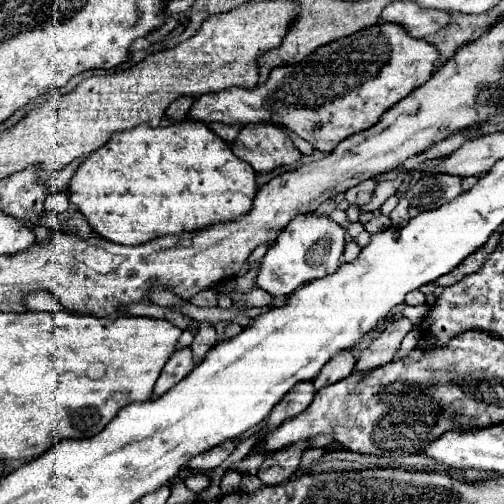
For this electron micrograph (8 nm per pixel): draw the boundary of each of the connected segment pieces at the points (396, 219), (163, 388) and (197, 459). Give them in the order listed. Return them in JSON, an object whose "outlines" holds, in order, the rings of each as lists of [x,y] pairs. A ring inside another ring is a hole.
{"outlines":[[[[400,196],[398,206],[390,212],[390,220],[392,220],[392,226],[396,226],[396,228],[408,224],[408,220],[410,220],[410,216],[408,216],[408,200],[404,196]]],[[[190,348],[174,352],[160,372],[160,378],[154,386],[154,398],[166,394],[174,384],[178,384],[184,376],[188,376],[188,372],[192,372],[192,368],[194,366],[192,366],[192,350]]],[[[226,440],[224,444],[218,444],[216,448],[210,448],[208,452],[202,452],[200,456],[194,456],[188,462],[188,466],[192,470],[214,470],[234,452],[234,448],[236,448],[234,440]]]]}

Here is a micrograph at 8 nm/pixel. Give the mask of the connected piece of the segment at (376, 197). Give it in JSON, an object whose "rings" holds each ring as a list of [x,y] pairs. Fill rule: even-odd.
{"rings":[[[400,166],[396,170],[400,172],[399,177],[394,181],[379,182],[373,192],[372,198],[369,201],[369,203],[361,206],[361,212],[365,211],[373,212],[374,210],[381,207],[389,197],[391,197],[396,193],[407,172],[404,166]]]}

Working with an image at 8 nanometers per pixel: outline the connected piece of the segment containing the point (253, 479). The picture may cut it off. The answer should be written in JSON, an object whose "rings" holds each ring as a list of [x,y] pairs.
{"rings":[[[242,475],[240,490],[244,492],[254,492],[263,486],[263,483],[257,476]]]}

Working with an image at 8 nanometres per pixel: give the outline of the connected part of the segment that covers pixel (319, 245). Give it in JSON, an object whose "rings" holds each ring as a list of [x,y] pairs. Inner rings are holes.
{"rings":[[[304,214],[296,216],[278,236],[278,240],[268,248],[260,262],[256,286],[272,296],[290,296],[302,284],[334,274],[342,264],[342,252],[346,244],[346,230],[338,226],[328,216]]]}

